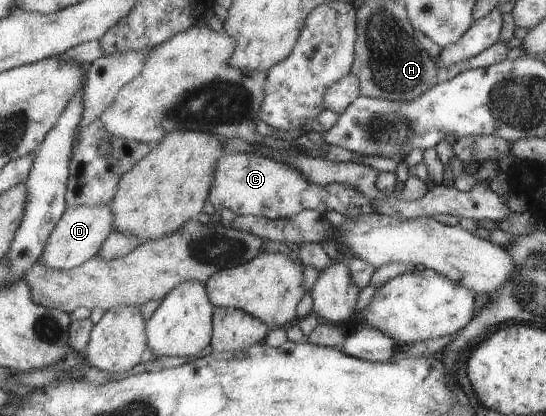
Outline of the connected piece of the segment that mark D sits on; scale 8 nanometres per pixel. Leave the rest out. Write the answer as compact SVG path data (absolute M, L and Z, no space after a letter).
M108 204L103 206L77 206L67 208L63 217L49 237L40 260L47 268L69 270L81 266L82 262L100 252L105 238L112 232L113 212Z

